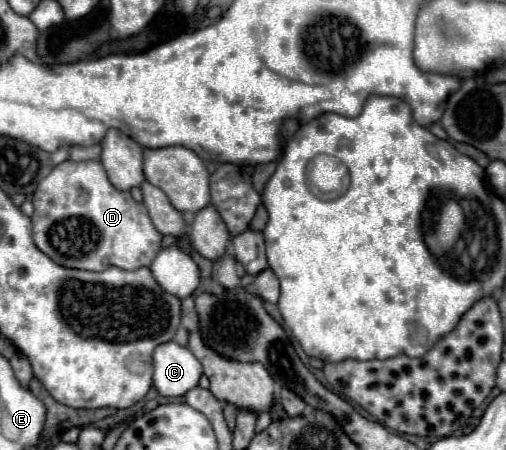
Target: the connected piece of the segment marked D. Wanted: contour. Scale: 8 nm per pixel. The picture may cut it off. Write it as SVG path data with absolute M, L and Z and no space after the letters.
M65 160L51 170L47 178L43 178L33 194L35 212L31 216L33 222L33 240L41 252L45 252L53 262L65 268L81 268L101 272L109 266L117 266L123 270L135 270L143 266L151 266L151 260L161 250L163 234L151 224L147 216L147 208L141 202L135 202L129 192L119 192L103 172L103 166L97 160L73 162Z

